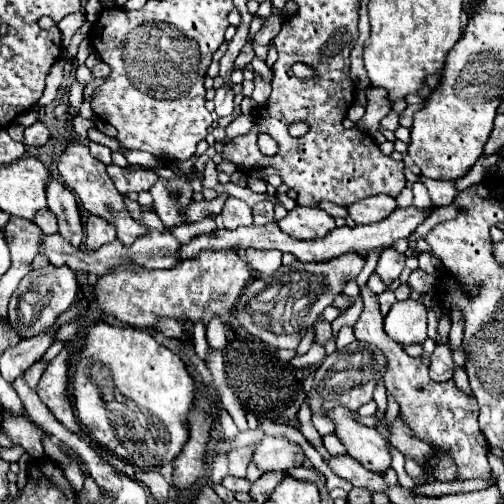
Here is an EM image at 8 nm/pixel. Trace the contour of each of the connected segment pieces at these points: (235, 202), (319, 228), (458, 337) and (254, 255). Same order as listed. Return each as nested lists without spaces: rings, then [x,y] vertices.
[[[228,196],[228,200],[224,202],[224,208],[220,212],[222,220],[224,220],[224,228],[238,228],[238,226],[250,226],[252,224],[252,208],[248,204],[244,204],[238,198]]]
[[[296,206],[276,224],[282,232],[286,232],[294,238],[302,238],[302,240],[322,238],[330,230],[334,230],[334,218],[320,208],[300,208],[300,206]]]
[[[452,312],[452,314],[450,314],[450,320],[452,320],[450,350],[456,352],[456,350],[460,348],[460,342],[462,342],[462,316],[460,316],[460,312]]]
[[[246,250],[246,262],[252,270],[256,270],[262,276],[272,276],[278,268],[282,260],[282,252],[276,250]]]

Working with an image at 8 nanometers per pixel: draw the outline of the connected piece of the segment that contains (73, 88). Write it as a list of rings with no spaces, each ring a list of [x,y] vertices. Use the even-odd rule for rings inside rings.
[[[75,80],[69,88],[70,108],[68,109],[68,112],[74,117],[80,115],[80,107],[83,102],[83,89],[85,86],[85,84]]]

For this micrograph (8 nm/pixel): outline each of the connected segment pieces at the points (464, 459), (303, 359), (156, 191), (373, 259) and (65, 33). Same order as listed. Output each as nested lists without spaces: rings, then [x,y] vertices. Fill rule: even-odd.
[[[364,286],[360,290],[364,298],[364,312],[354,324],[354,334],[358,340],[376,344],[378,348],[384,350],[388,358],[388,370],[384,376],[386,392],[394,396],[394,400],[400,406],[400,418],[408,428],[412,430],[412,436],[418,440],[424,440],[432,446],[434,456],[444,456],[450,454],[454,464],[458,466],[458,478],[468,480],[468,478],[480,478],[480,480],[490,480],[492,470],[488,466],[488,440],[478,428],[478,404],[474,398],[466,396],[462,390],[456,388],[454,382],[434,382],[428,374],[430,370],[430,358],[422,356],[408,356],[400,344],[396,344],[390,336],[384,332],[384,316],[380,314],[378,308],[378,298],[374,292]]]
[[[313,343],[307,353],[294,357],[289,361],[289,364],[295,369],[300,369],[321,364],[325,357],[325,347]]]
[[[194,170],[186,174],[186,180],[164,180],[164,178],[160,178],[150,188],[150,194],[154,198],[154,210],[166,228],[184,224],[184,220],[180,218],[180,212],[190,204],[192,176],[194,176]]]
[[[384,248],[372,250],[367,254],[366,264],[360,274],[357,276],[357,284],[359,288],[366,285],[371,274],[375,272],[380,257],[380,252],[382,252],[383,249]]]
[[[74,12],[74,14],[68,14],[60,24],[60,32],[62,32],[62,44],[68,46],[72,36],[82,28],[82,24],[86,24],[86,14],[84,12]]]

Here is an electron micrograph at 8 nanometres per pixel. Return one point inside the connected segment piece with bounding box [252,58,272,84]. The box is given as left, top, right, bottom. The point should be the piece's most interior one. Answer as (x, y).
(260, 68)

